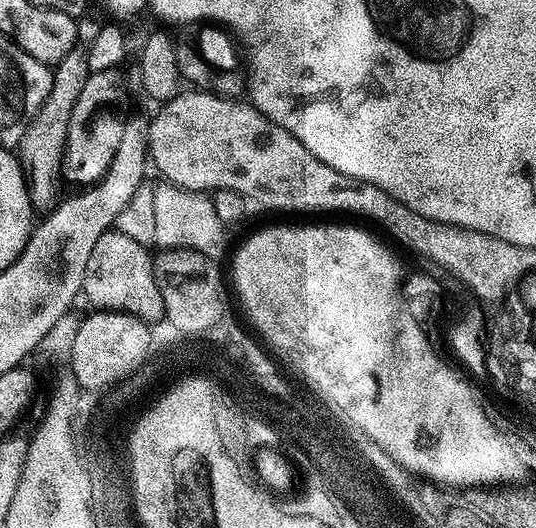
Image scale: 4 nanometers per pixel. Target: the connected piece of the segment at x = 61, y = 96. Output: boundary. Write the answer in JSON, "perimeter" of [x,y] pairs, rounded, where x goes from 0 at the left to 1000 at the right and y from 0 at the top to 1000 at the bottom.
{"perimeter":[[[144,45],[144,78],[136,83],[134,95],[121,104],[121,110],[103,123],[99,131],[97,169],[76,197],[75,208],[62,220],[60,231],[39,258],[39,269],[34,271],[30,294],[47,333],[49,356],[54,362],[54,379],[58,392],[76,398],[88,396],[103,381],[104,345],[114,324],[114,305],[118,277],[123,273],[127,231],[132,229],[132,212],[142,197],[149,172],[157,167],[157,155],[166,144],[162,125],[162,95],[172,87],[174,74],[179,68],[168,68],[168,76],[153,76],[153,47]]]}

